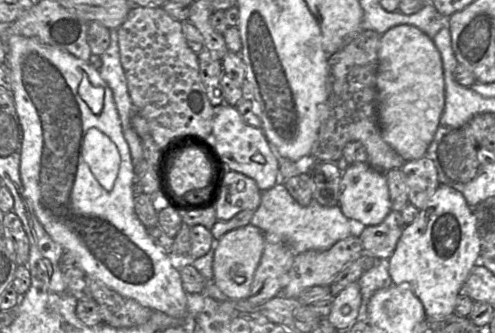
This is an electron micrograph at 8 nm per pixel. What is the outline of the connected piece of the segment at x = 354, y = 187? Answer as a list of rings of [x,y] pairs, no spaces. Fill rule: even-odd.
[[[364,162],[348,165],[341,175],[338,205],[346,218],[359,221],[364,226],[382,223],[392,210],[385,173]]]

